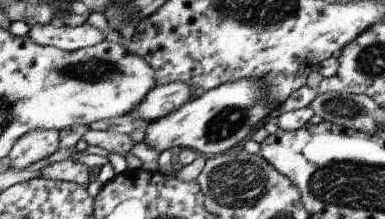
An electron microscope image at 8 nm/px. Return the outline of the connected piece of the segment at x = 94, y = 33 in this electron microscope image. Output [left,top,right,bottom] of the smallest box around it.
[26,23,104,52]

